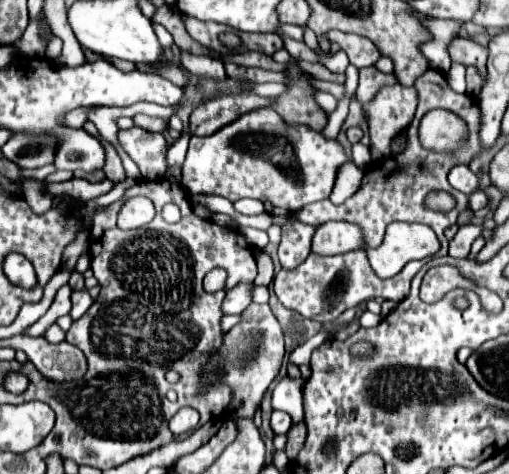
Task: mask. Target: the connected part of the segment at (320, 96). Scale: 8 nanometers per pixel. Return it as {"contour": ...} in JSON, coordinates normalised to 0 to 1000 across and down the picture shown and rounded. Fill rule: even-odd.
{"contour":[[[621,190],[617,211],[621,211],[621,219],[625,219],[629,228],[637,228],[640,236],[652,236],[652,232],[662,224],[660,207],[656,207],[652,198],[637,194],[637,190]]]}

